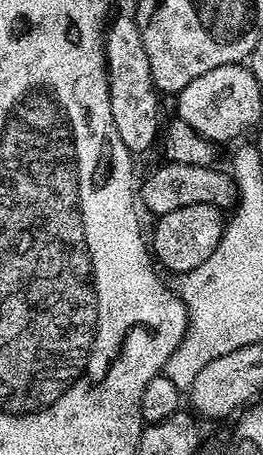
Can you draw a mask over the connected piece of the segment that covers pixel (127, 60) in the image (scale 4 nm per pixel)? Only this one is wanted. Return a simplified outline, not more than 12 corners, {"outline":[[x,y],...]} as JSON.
{"outline":[[107,24],[110,117],[133,156],[157,146],[160,99],[141,31]]}

